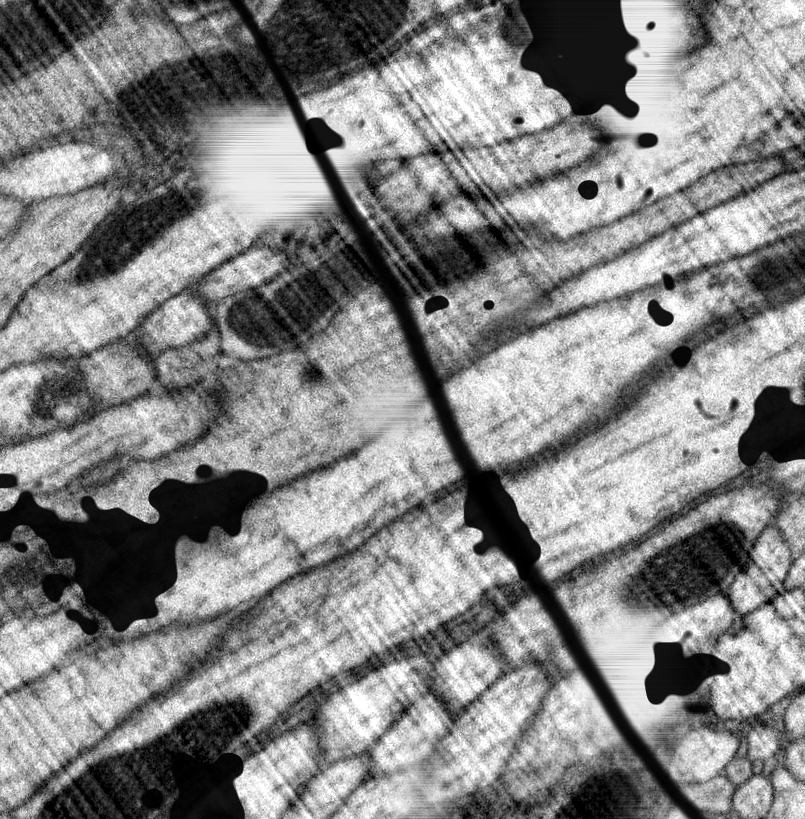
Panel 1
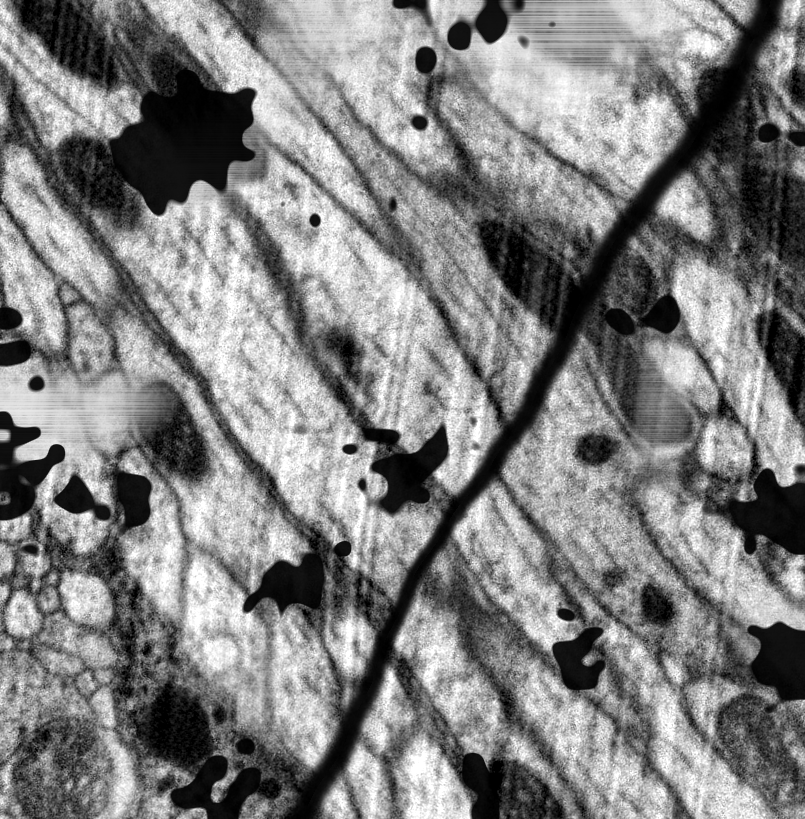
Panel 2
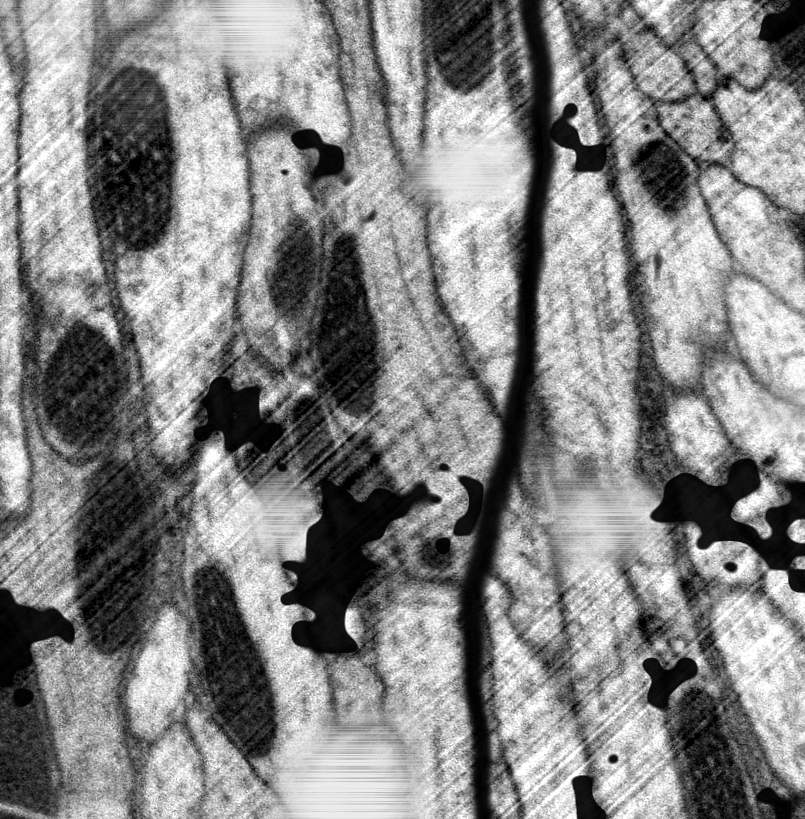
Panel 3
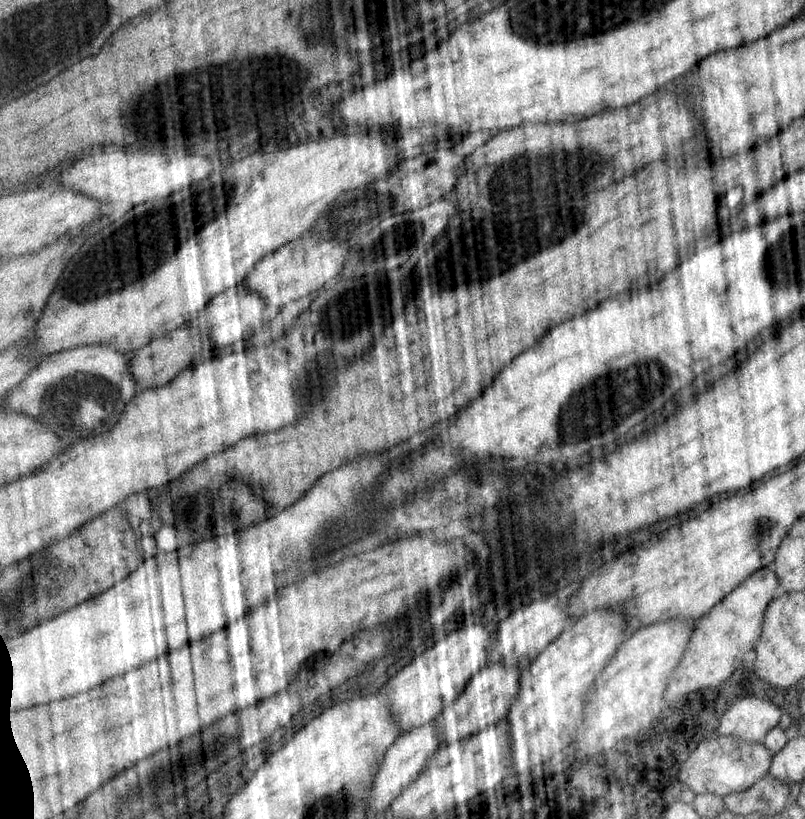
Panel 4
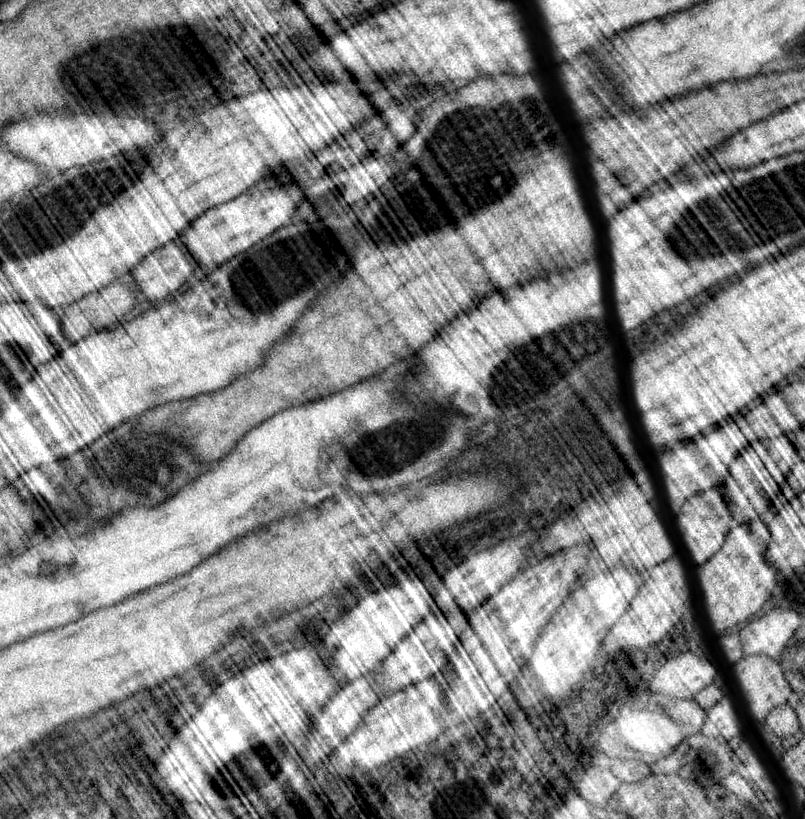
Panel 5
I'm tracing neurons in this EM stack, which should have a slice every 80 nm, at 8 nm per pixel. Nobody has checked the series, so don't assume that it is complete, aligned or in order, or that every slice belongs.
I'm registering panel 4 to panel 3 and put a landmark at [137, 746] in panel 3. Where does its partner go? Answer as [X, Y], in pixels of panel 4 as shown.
[34, 179]

